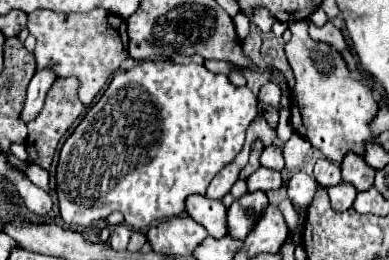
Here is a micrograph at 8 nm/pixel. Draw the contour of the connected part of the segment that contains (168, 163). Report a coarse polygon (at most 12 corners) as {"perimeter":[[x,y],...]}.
{"perimeter":[[113,76],[61,148],[63,222],[185,212],[241,152],[249,88]]}

